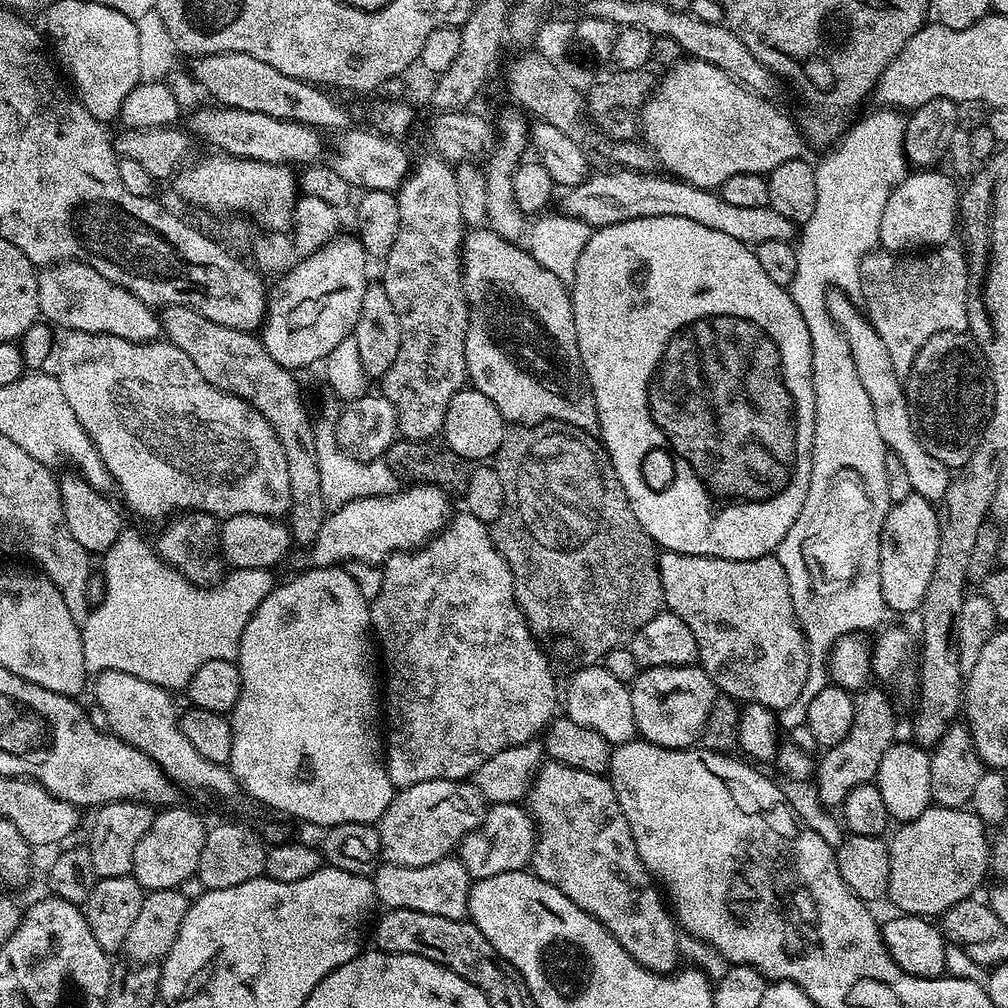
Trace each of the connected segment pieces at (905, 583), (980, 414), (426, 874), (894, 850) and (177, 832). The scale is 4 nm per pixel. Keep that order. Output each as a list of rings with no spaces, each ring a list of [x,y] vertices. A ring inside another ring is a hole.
[[[915,494],[895,501],[889,507],[884,525],[880,531],[880,553],[878,566],[874,576],[880,579],[880,596],[885,609],[893,608],[896,612],[915,613],[926,594],[926,586],[930,586],[930,574],[934,574],[934,561],[938,558],[938,518],[933,501]]]
[[[943,332],[934,334],[930,342],[926,342],[918,350],[918,358],[914,358],[914,366],[906,378],[906,395],[908,408],[912,412],[912,425],[916,428],[918,438],[926,450],[926,454],[938,458],[949,470],[959,470],[974,454],[974,446],[978,446],[980,431],[988,421],[988,412],[992,408],[992,383],[988,377],[988,363],[984,361],[981,345],[971,340],[968,332]]]
[[[458,858],[430,862],[430,866],[398,866],[381,863],[371,877],[377,901],[385,909],[422,910],[422,914],[438,914],[438,918],[463,920],[468,915],[468,899],[474,883],[466,866]]]
[[[929,806],[925,812],[918,814],[918,818],[901,823],[900,828],[896,833],[891,833],[892,840],[888,844],[888,857],[890,858],[890,882],[888,883],[888,890],[886,893],[887,899],[892,899],[892,904],[901,913],[910,916],[923,916],[925,918],[940,918],[943,917],[944,912],[950,907],[954,906],[958,902],[969,899],[973,895],[972,892],[980,883],[984,880],[984,875],[987,877],[990,872],[990,840],[984,832],[986,832],[986,825],[984,825],[979,818],[976,817],[976,813],[971,810],[965,810],[964,808],[942,808],[939,806]]]
[[[164,806],[153,815],[150,830],[142,834],[142,842],[134,849],[131,876],[148,892],[179,888],[186,878],[196,875],[198,861],[202,859],[202,846],[206,846],[209,825],[196,812],[181,806]]]

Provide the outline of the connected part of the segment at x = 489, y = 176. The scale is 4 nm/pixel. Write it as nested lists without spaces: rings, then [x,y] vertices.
[[[519,111],[516,112],[504,112],[500,116],[500,121],[495,121],[494,127],[498,139],[495,148],[487,157],[488,168],[483,169],[483,174],[486,178],[487,227],[502,238],[520,242],[523,241],[523,236],[524,239],[526,236],[526,224],[524,228],[526,213],[520,209],[514,198],[514,174],[530,148],[530,124],[529,121],[523,120],[525,117]]]

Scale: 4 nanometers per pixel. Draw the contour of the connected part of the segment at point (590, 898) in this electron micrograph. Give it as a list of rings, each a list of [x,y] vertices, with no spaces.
[[[544,762],[528,788],[526,807],[536,821],[536,845],[530,861],[531,871],[542,878],[542,882],[558,886],[558,890],[562,890],[562,894],[566,894],[574,906],[586,910],[586,914],[602,922],[602,926],[614,934],[622,950],[626,950],[636,964],[651,972],[667,974],[673,971],[680,956],[680,944],[676,941],[678,925],[673,913],[666,907],[661,889],[644,867],[642,858],[638,858],[626,814],[622,814],[622,806],[618,806],[611,780],[598,774],[586,774],[586,770],[574,770],[574,766]]]

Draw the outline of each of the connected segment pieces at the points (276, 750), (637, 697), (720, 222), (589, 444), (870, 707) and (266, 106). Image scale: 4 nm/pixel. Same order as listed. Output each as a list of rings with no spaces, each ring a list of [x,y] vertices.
[[[342,566],[330,568],[313,568],[295,573],[293,580],[277,583],[266,598],[262,598],[262,606],[254,610],[250,622],[246,622],[246,630],[242,630],[240,643],[240,677],[242,690],[238,694],[238,702],[232,707],[232,749],[227,767],[237,785],[244,788],[260,804],[273,808],[276,812],[285,812],[296,820],[305,820],[308,824],[321,824],[321,829],[333,828],[335,824],[358,822],[375,825],[382,814],[390,806],[394,789],[390,782],[386,763],[386,748],[382,743],[382,680],[376,677],[378,672],[378,648],[374,643],[372,631],[372,609],[370,601],[362,598],[354,578]]]
[[[687,664],[643,669],[632,679],[630,685],[630,706],[634,708],[634,722],[639,739],[667,748],[693,747],[700,739],[702,730],[706,726],[706,718],[710,714],[710,706],[714,706],[717,695],[718,689],[710,674],[706,674],[699,666]]]
[[[612,171],[616,172],[589,175],[579,186],[563,193],[565,202],[572,207],[569,208],[571,215],[587,224],[589,229],[605,228],[634,218],[690,218],[690,222],[730,234],[730,238],[738,238],[738,242],[749,246],[771,240],[791,241],[797,235],[797,225],[792,224],[790,218],[782,218],[782,214],[773,208],[734,206],[722,199],[719,191],[699,188],[667,174],[654,176],[651,171]]]
[[[543,420],[541,424],[531,426],[512,426],[505,431],[502,446],[498,446],[494,466],[502,478],[506,502],[502,514],[490,525],[492,541],[498,554],[502,554],[502,558],[510,566],[510,574],[514,578],[514,598],[528,623],[528,629],[547,649],[553,661],[561,660],[564,664],[572,664],[571,666],[600,664],[604,656],[610,654],[610,650],[625,647],[637,630],[660,613],[664,604],[657,545],[653,544],[646,530],[642,530],[638,518],[634,518],[634,510],[626,498],[626,490],[614,470],[611,458],[604,450],[603,443],[593,433],[583,432],[578,426],[570,426],[557,420]]]
[[[868,686],[863,689],[860,695],[855,697],[856,709],[854,710],[854,726],[850,726],[850,734],[846,734],[846,738],[842,738],[842,742],[838,742],[838,746],[827,749],[823,753],[824,756],[815,765],[814,783],[816,785],[816,794],[825,808],[836,810],[841,807],[846,798],[846,794],[850,794],[850,790],[854,790],[854,786],[862,786],[863,784],[871,784],[875,781],[878,774],[878,766],[882,766],[882,754],[886,754],[886,750],[890,750],[890,746],[897,739],[896,736],[896,712],[892,709],[892,704],[888,701],[888,696],[883,692],[883,687],[872,688]]]
[[[222,52],[209,56],[197,56],[191,61],[190,73],[198,82],[206,86],[211,99],[217,105],[238,110],[254,110],[262,114],[270,114],[279,120],[293,120],[299,124],[309,124],[317,130],[336,128],[344,130],[349,127],[352,116],[344,104],[339,104],[332,96],[327,96],[323,87],[307,84],[305,80],[290,78],[274,70],[274,66],[266,66],[266,62],[258,62],[258,58],[250,58],[250,54]]]

